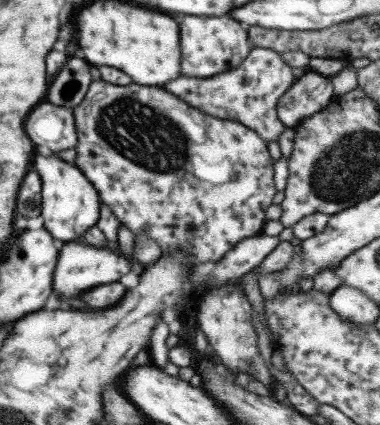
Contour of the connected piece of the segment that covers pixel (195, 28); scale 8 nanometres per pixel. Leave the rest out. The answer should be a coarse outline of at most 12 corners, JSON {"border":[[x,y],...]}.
{"border":[[183,17],[181,71],[211,77],[252,50],[231,17]]}

